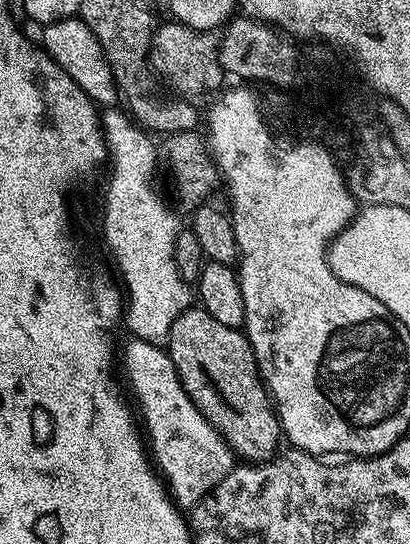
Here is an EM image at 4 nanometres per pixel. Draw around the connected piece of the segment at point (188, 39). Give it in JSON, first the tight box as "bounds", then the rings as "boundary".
{"bounds":[148,21,224,97],"boundary":[[[177,21],[169,22],[163,27],[161,24],[155,30],[154,41],[150,45],[148,63],[153,74],[157,78],[159,75],[178,94],[175,95],[178,97],[194,97],[190,95],[202,95],[205,91],[217,92],[223,86],[221,83],[224,78],[218,60],[219,36],[209,31],[197,31]]]}

